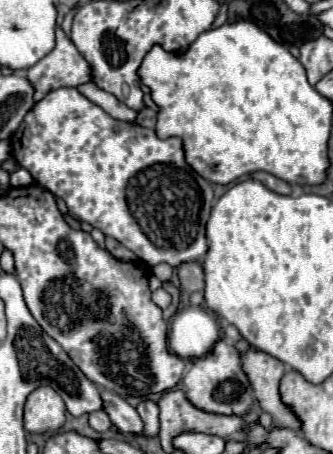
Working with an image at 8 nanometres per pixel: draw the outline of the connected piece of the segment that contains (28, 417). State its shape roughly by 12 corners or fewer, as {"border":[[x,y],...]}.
{"border":[[52,386],[36,388],[24,406],[28,432],[64,424],[64,402]]}

